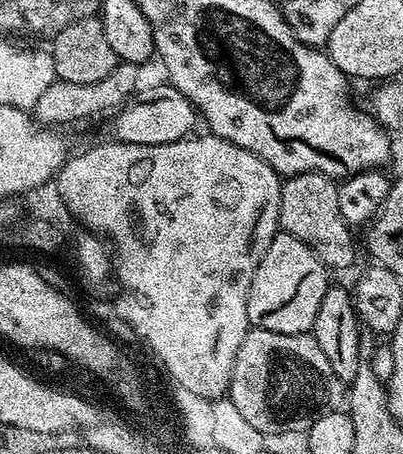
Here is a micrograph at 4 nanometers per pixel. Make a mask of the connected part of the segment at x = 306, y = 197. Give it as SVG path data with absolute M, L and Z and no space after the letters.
M301 173L295 177L285 178L282 181L278 224L281 232L291 233L293 237L304 242L322 260L327 270L346 269L353 263L354 237L350 234L353 232L351 226L346 225L340 215L340 199L335 178L326 177L323 173Z

